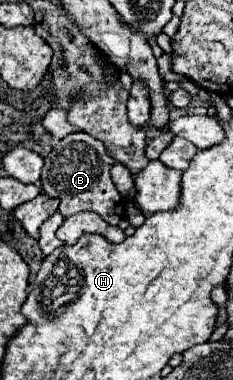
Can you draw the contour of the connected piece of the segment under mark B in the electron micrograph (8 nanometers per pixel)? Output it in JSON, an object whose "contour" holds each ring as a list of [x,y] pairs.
{"contour":[[[73,132],[65,136],[47,156],[45,156],[45,166],[41,174],[43,182],[43,192],[51,198],[59,198],[59,212],[67,218],[77,212],[97,212],[105,222],[117,226],[119,220],[125,214],[125,204],[111,180],[111,166],[113,158],[109,156],[107,148],[103,142],[97,138],[83,134],[83,132]]]}

